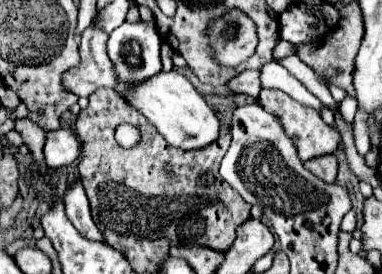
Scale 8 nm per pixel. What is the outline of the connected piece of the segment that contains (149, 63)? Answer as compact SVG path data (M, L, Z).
M138 20L138 22L124 22L122 26L118 26L108 38L108 56L114 62L114 70L120 78L120 82L134 84L134 82L140 82L140 80L146 80L146 78L158 74L162 70L160 46L162 46L162 38L160 38L154 22Z

